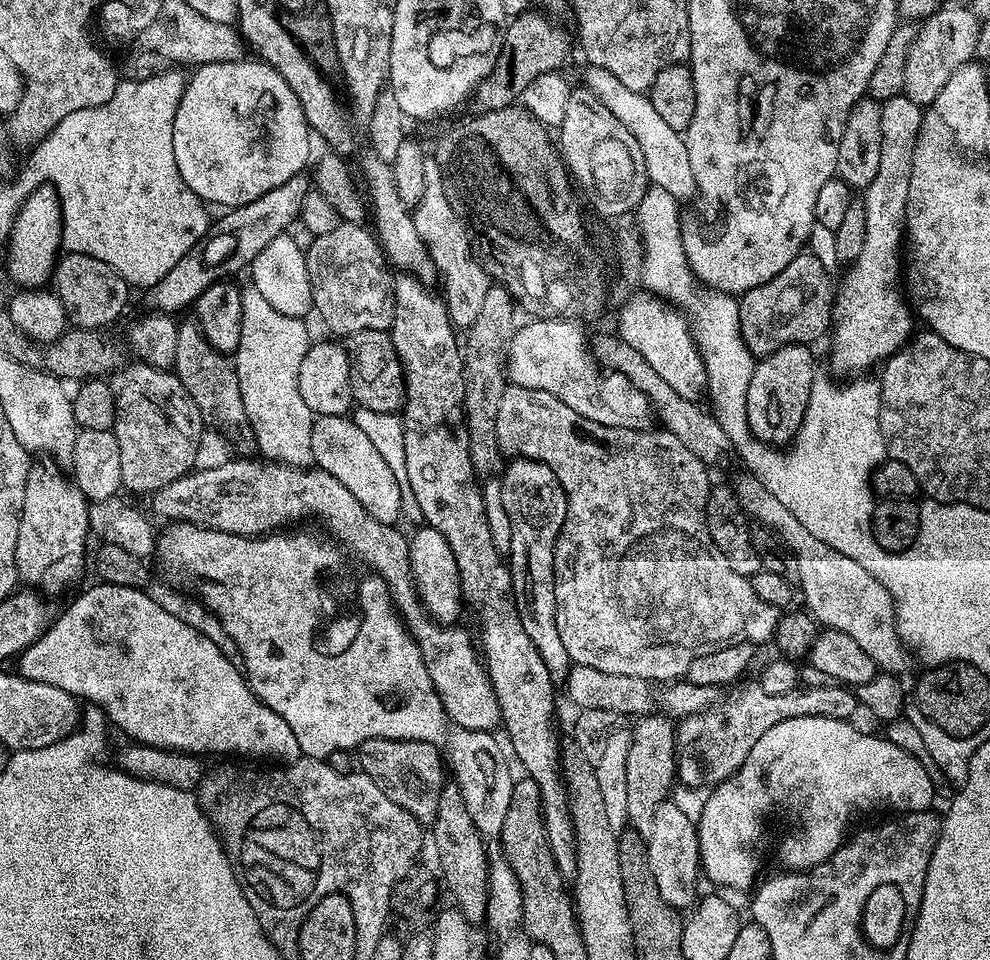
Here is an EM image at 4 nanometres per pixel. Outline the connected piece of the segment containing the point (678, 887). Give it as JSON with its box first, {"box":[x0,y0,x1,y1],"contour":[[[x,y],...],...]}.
{"box":[646,799,702,909],"contour":[[[675,799],[664,800],[654,814],[654,822],[646,843],[650,870],[654,874],[654,882],[658,882],[658,891],[662,893],[662,898],[666,898],[671,908],[691,909],[697,903],[696,891],[700,888],[700,880],[702,881],[700,833],[697,821],[682,810],[678,810]]]}

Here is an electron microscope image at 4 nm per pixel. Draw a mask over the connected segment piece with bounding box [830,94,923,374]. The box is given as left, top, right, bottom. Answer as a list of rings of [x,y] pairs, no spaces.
[[[903,94],[883,101],[880,109],[882,159],[878,162],[878,174],[874,174],[874,182],[863,189],[862,199],[866,210],[866,236],[862,250],[858,256],[847,265],[848,273],[838,280],[834,292],[832,306],[832,364],[840,372],[848,374],[864,374],[867,368],[879,365],[893,356],[908,343],[913,335],[912,320],[914,312],[902,291],[902,245],[906,240],[906,202],[910,194],[910,170],[912,155],[917,144],[917,136],[921,130],[923,109]]]

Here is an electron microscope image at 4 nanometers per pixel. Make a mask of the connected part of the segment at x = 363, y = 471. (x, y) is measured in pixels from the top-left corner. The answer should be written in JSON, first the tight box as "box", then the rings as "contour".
{"box":[310,415,401,525],"contour":[[[340,415],[317,417],[310,434],[310,450],[313,465],[338,479],[350,494],[362,503],[372,518],[383,524],[395,525],[401,517],[401,490],[390,470],[373,443],[353,421]]]}

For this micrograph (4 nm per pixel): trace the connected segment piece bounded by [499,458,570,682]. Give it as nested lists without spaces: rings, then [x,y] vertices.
[[[516,458],[511,461],[512,464],[505,470],[504,476],[499,477],[500,489],[502,490],[502,506],[506,506],[506,515],[510,518],[510,550],[506,553],[506,563],[512,570],[512,585],[514,586],[514,594],[516,595],[516,605],[518,606],[518,614],[522,618],[522,627],[526,629],[526,635],[530,637],[530,642],[534,642],[534,650],[538,650],[538,654],[542,654],[542,662],[546,662],[546,670],[550,670],[553,681],[564,682],[568,679],[568,670],[570,661],[566,654],[566,646],[562,646],[562,634],[560,627],[556,621],[556,579],[554,578],[554,550],[556,549],[556,539],[562,530],[562,526],[566,522],[566,510],[568,509],[568,499],[562,490],[562,486],[558,482],[558,478],[554,474],[554,470],[550,470],[550,466],[546,466],[537,460],[525,460]]]

